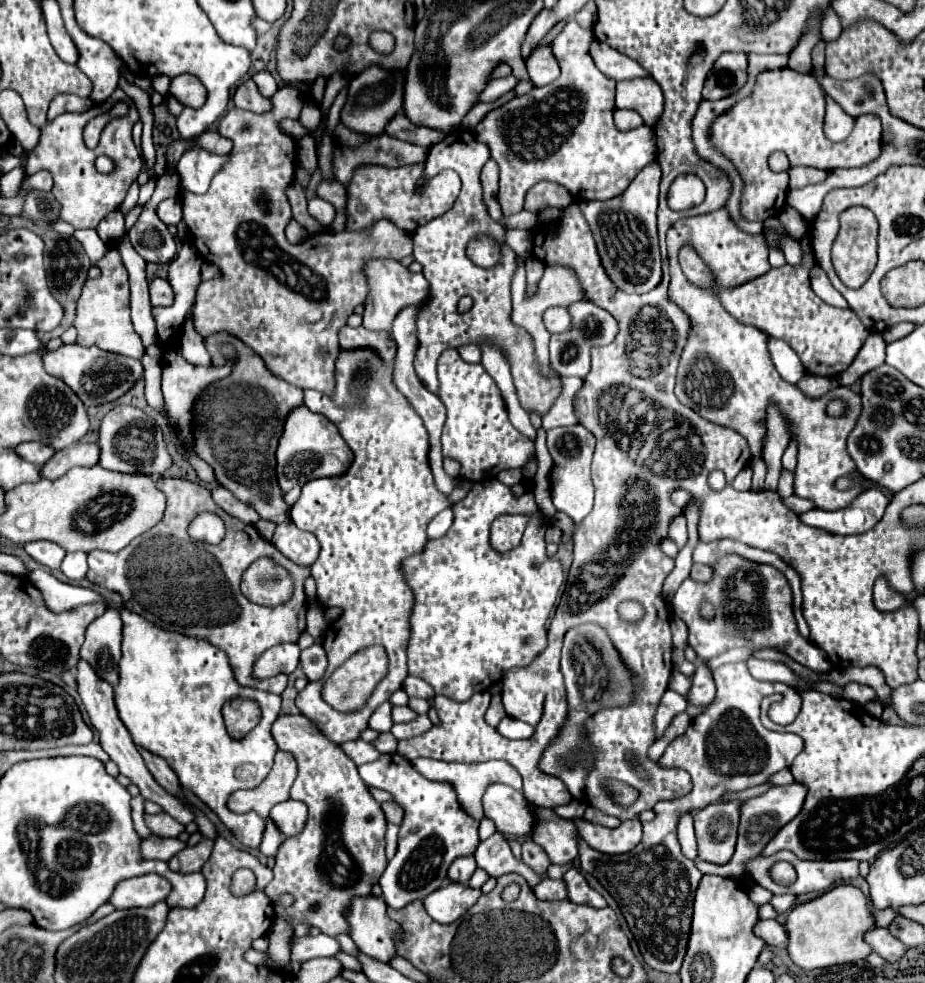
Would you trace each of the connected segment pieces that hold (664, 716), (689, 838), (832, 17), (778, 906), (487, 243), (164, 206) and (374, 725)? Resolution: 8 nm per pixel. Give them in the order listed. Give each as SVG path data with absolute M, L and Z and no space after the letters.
M667 689L665 695L657 707L657 715L655 715L655 733L657 733L657 739L665 733L667 725L671 723L671 719L675 715L685 711L687 708L687 702L683 696L679 693Z
M691 813L681 815L679 823L677 823L677 839L681 845L683 855L687 857L697 857L697 845L695 845L695 833L693 833L693 817Z
M827 9L825 19L823 19L823 27L821 27L821 35L825 43L835 41L841 35L841 25L839 25L839 17L835 15L833 9Z
M779 895L779 897L773 897L769 903L777 913L785 913L793 907L793 901L795 901L795 895Z
M477 237L475 241L469 243L467 255L469 259L473 259L473 263L481 267L493 267L499 261L499 245L493 239Z
M177 197L165 199L163 203L159 203L157 207L157 215L163 223L167 225L177 225L181 221L181 201Z
M385 701L385 703L383 703L379 709L375 709L375 713L371 715L369 727L371 727L373 731L383 733L383 731L389 731L391 725L393 725L393 721L391 721L391 703Z

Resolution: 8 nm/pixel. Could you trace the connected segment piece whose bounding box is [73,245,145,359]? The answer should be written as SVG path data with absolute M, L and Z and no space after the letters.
M109 245L109 251L93 263L101 269L101 275L97 279L87 279L83 285L83 291L77 299L77 317L75 317L75 329L77 329L77 343L79 345L95 345L99 349L125 355L131 359L141 359L145 349L141 345L139 335L131 327L129 317L129 287L127 287L127 269L123 267L123 261L119 259L119 251L115 251L115 245Z

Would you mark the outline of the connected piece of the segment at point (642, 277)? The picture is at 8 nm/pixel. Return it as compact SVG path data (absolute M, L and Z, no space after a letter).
M631 183L623 195L607 201L585 201L579 203L591 233L597 243L597 251L603 263L603 269L607 271L607 277L621 287L625 293L647 293L661 281L661 255L659 255L659 243L657 243L657 195L659 195L659 183Z

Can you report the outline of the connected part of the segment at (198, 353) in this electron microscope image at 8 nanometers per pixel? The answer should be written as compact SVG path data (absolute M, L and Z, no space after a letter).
M189 311L189 319L185 319L183 329L179 333L179 351L183 357L189 359L189 363L193 365L209 365L209 353L203 347L203 339L201 335L195 331L195 325L191 323L191 311Z

